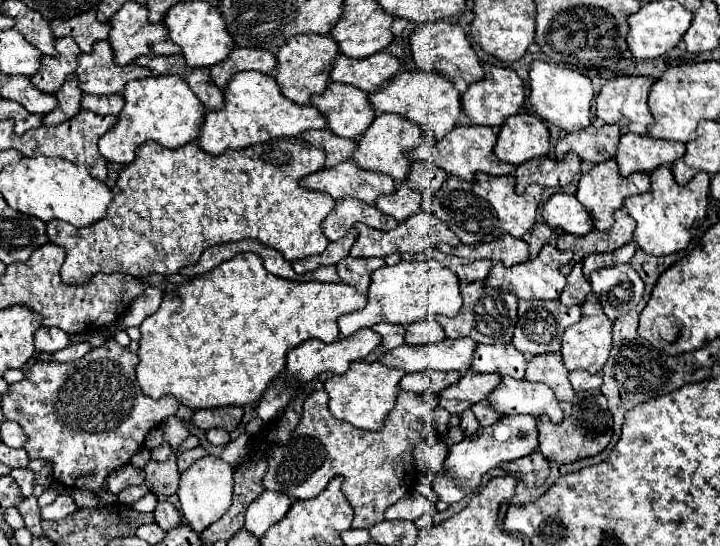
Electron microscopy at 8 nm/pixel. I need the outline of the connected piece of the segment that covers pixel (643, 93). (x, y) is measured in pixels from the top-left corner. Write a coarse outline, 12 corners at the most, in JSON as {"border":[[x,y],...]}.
{"border":[[614,77],[596,97],[596,117],[646,135],[652,77]]}

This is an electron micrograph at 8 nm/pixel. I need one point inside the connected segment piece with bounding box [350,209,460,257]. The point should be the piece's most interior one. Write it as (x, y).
(422, 230)

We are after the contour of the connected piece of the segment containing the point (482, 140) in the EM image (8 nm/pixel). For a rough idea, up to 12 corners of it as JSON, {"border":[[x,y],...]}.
{"border":[[480,125],[454,127],[434,145],[406,157],[438,165],[448,175],[476,171],[510,175],[494,157],[496,133]]}

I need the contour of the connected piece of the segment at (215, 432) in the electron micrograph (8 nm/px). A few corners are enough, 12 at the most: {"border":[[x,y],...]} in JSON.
{"border":[[208,429],[206,439],[212,445],[226,445],[226,429]]}

